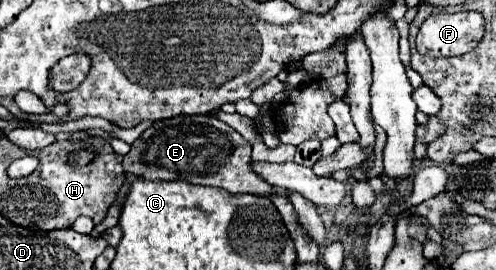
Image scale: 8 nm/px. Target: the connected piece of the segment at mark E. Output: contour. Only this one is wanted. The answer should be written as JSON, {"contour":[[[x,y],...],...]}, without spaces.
{"contour":[[[176,116],[168,120],[154,122],[138,140],[132,142],[130,152],[124,156],[124,172],[132,176],[140,176],[146,180],[186,180],[190,184],[198,186],[214,186],[228,190],[232,194],[244,192],[244,194],[258,194],[258,196],[270,196],[272,186],[266,184],[260,176],[256,176],[250,168],[250,152],[252,146],[228,124],[220,122],[212,116]]]}

